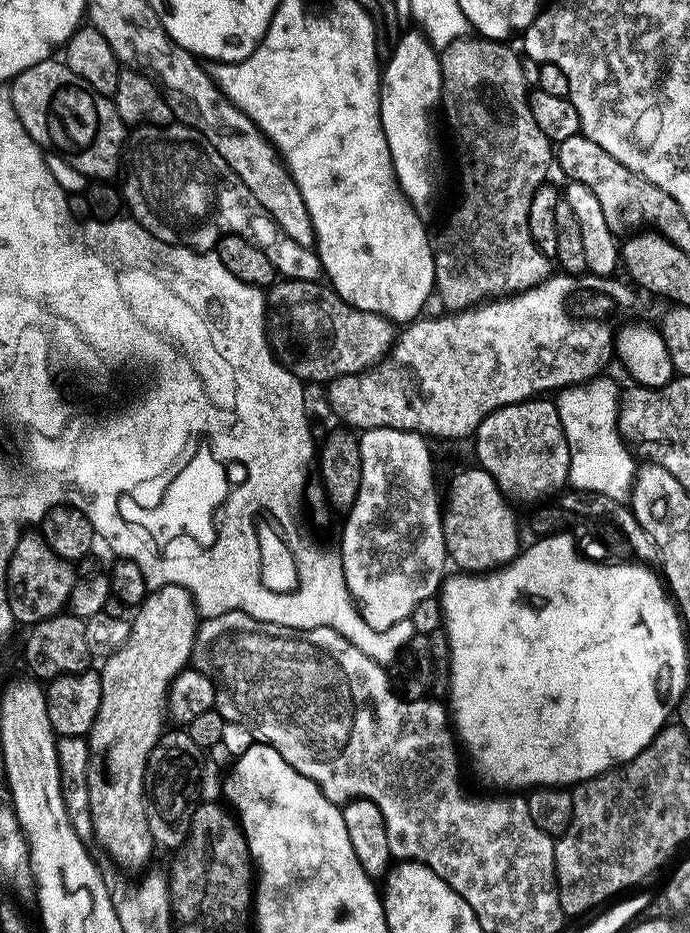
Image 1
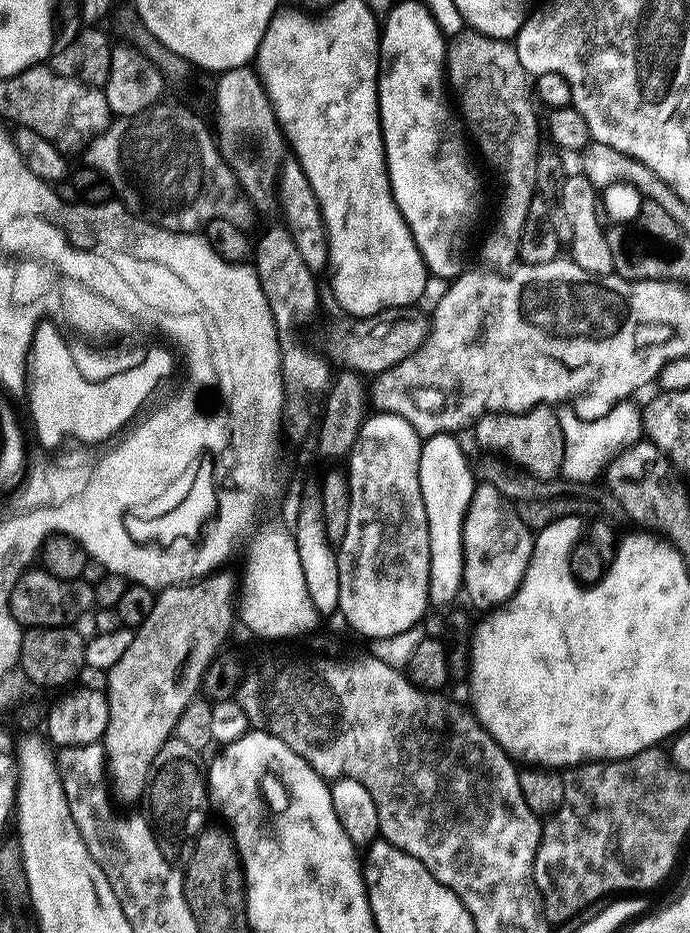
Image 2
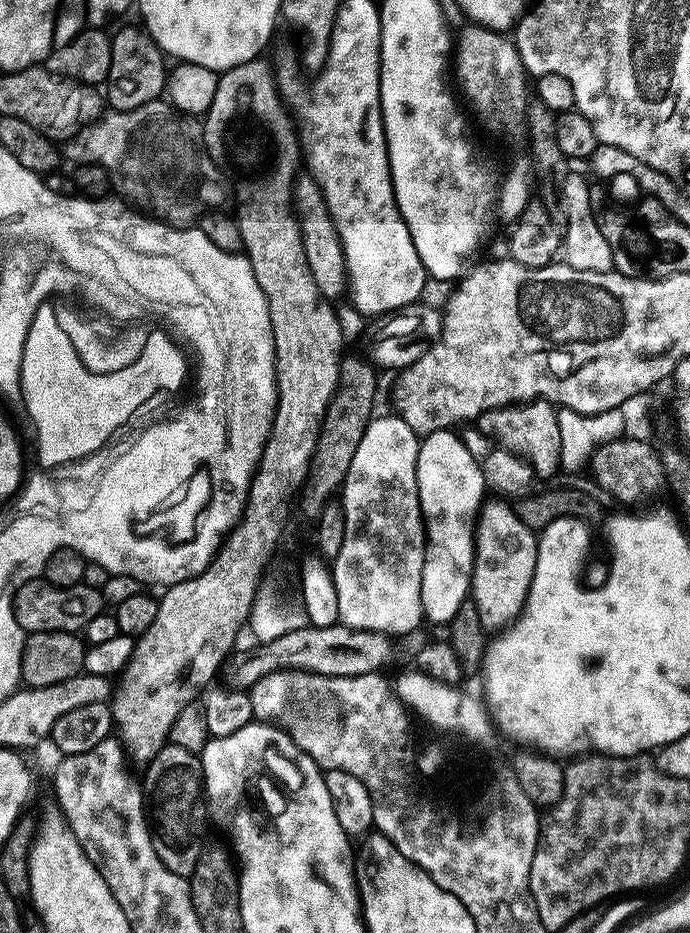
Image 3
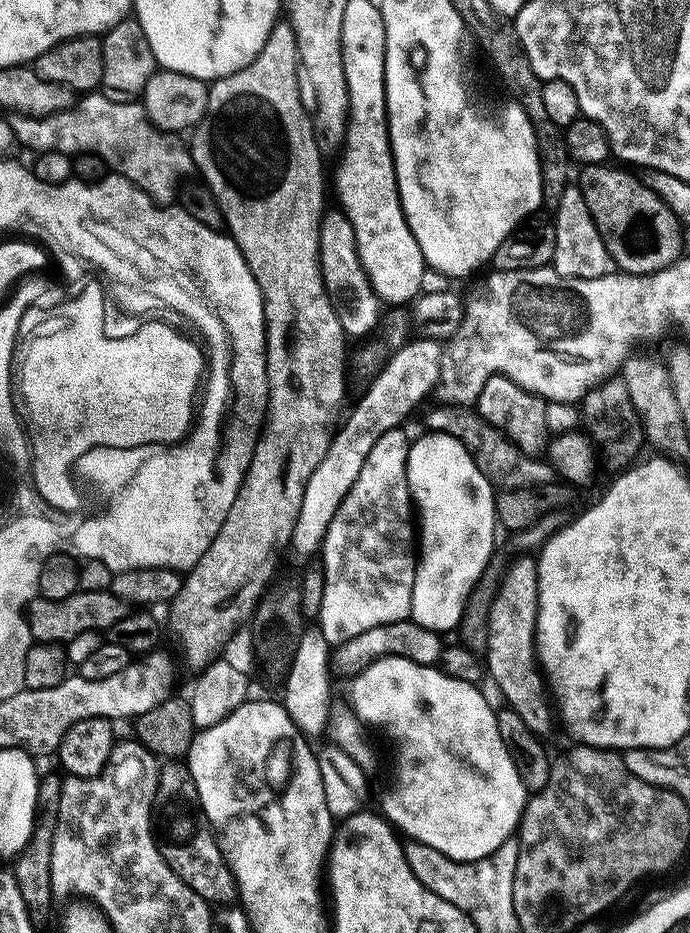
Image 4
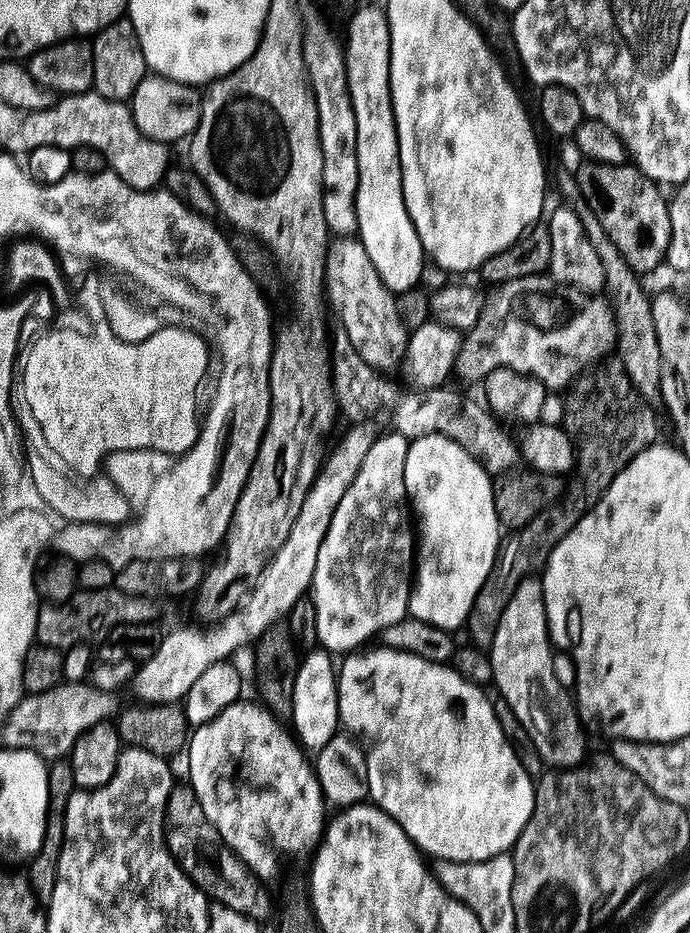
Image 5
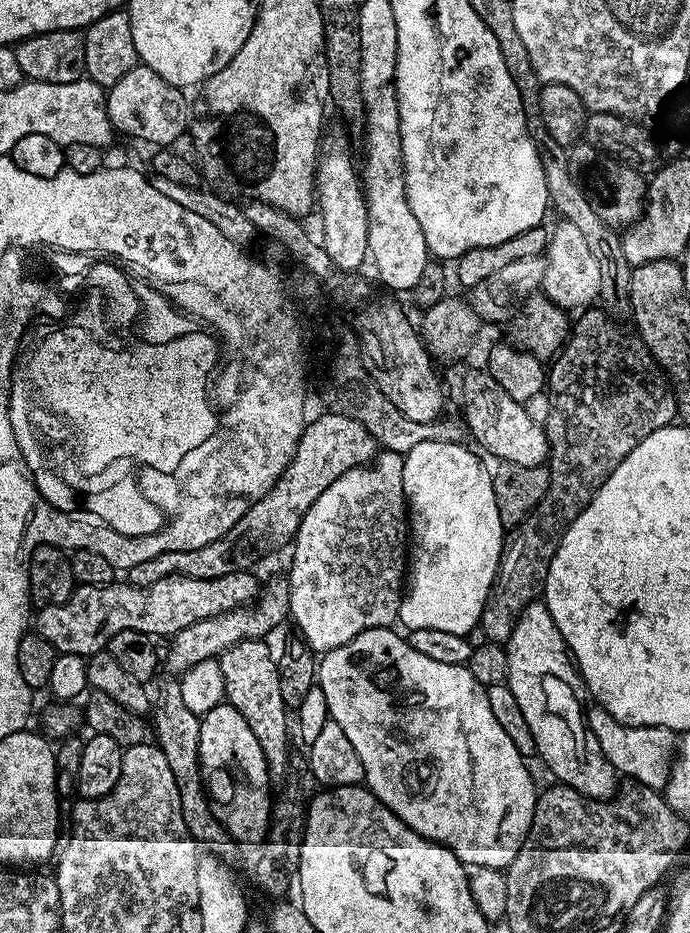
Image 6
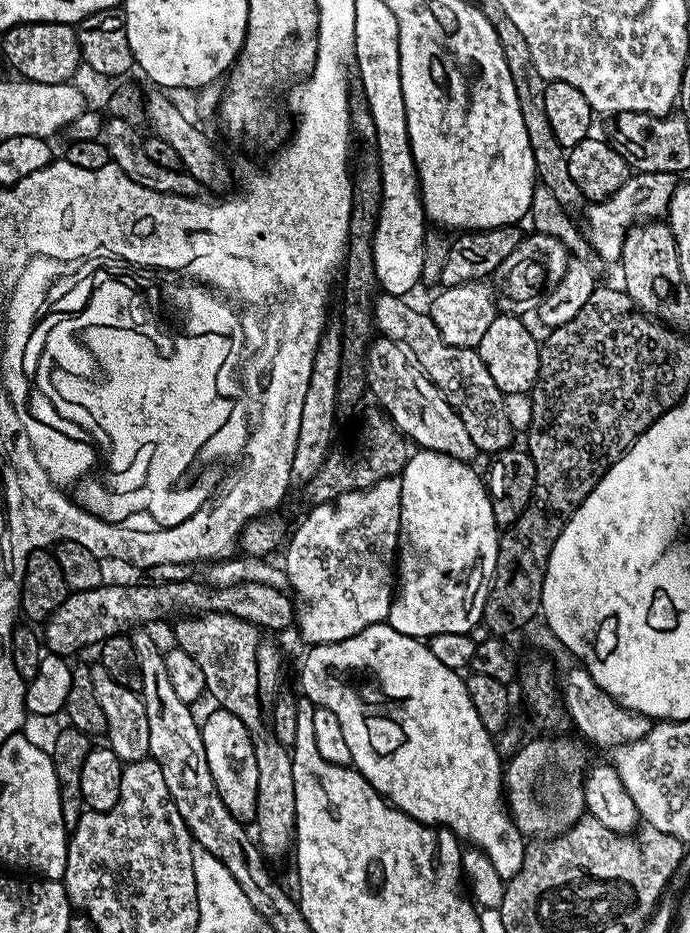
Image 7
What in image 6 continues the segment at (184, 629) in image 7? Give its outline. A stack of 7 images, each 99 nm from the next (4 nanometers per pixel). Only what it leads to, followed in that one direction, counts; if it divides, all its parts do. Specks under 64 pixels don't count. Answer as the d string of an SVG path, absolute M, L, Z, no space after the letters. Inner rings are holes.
M267 639L244 640L230 646L218 657L224 683L224 700L232 705L242 718L246 718L246 726L254 730L254 738L258 738L258 746L262 746L262 754L268 763L268 775L272 778L283 777L287 770L287 758L290 751L288 744L288 717L290 711L285 707L279 686L278 670L274 652L268 649Z

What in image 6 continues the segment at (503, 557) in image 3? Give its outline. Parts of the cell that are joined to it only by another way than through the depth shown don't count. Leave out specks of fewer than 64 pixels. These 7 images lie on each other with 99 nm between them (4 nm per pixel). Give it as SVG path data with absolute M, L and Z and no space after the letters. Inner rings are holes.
M543 599L535 600L526 606L514 626L510 638L504 644L504 653L508 663L508 679L506 681L510 694L514 694L518 702L518 710L522 710L522 718L526 718L526 726L530 726L530 734L536 743L536 756L550 771L556 775L559 783L572 788L578 794L590 800L607 800L618 792L618 773L606 754L602 754L602 746L592 737L586 723L586 712L580 709L578 688L578 672L570 659L568 645L564 643L562 634L550 614L548 605Z

